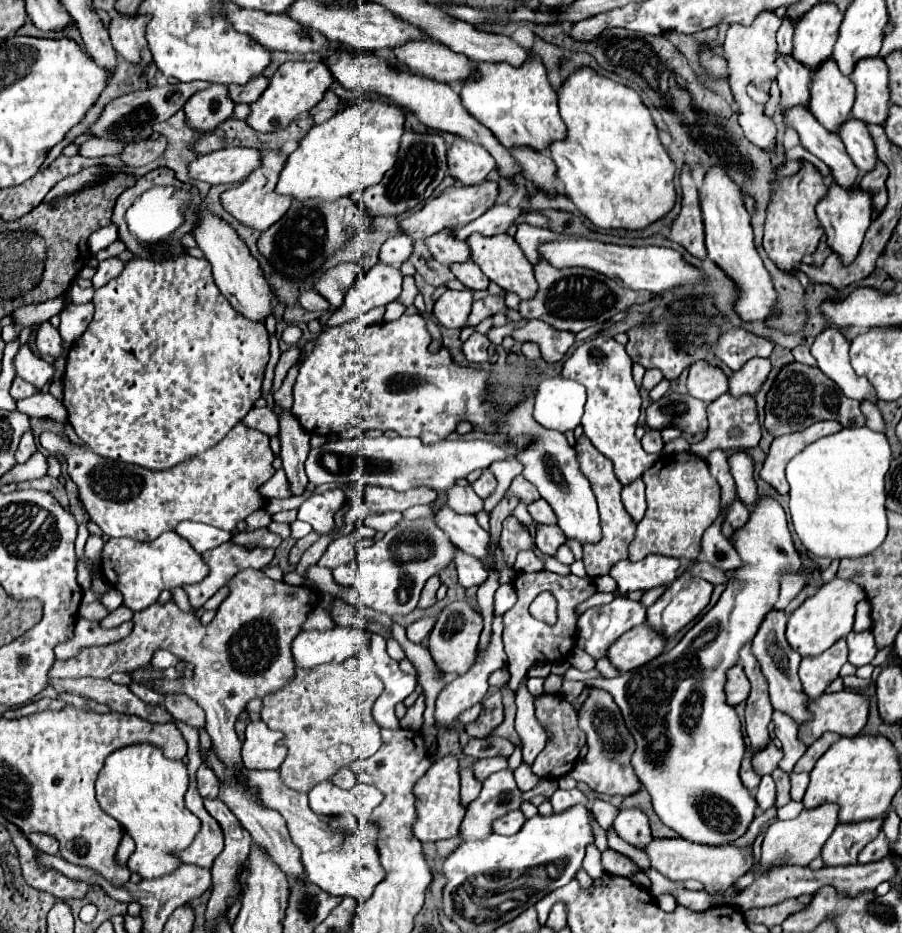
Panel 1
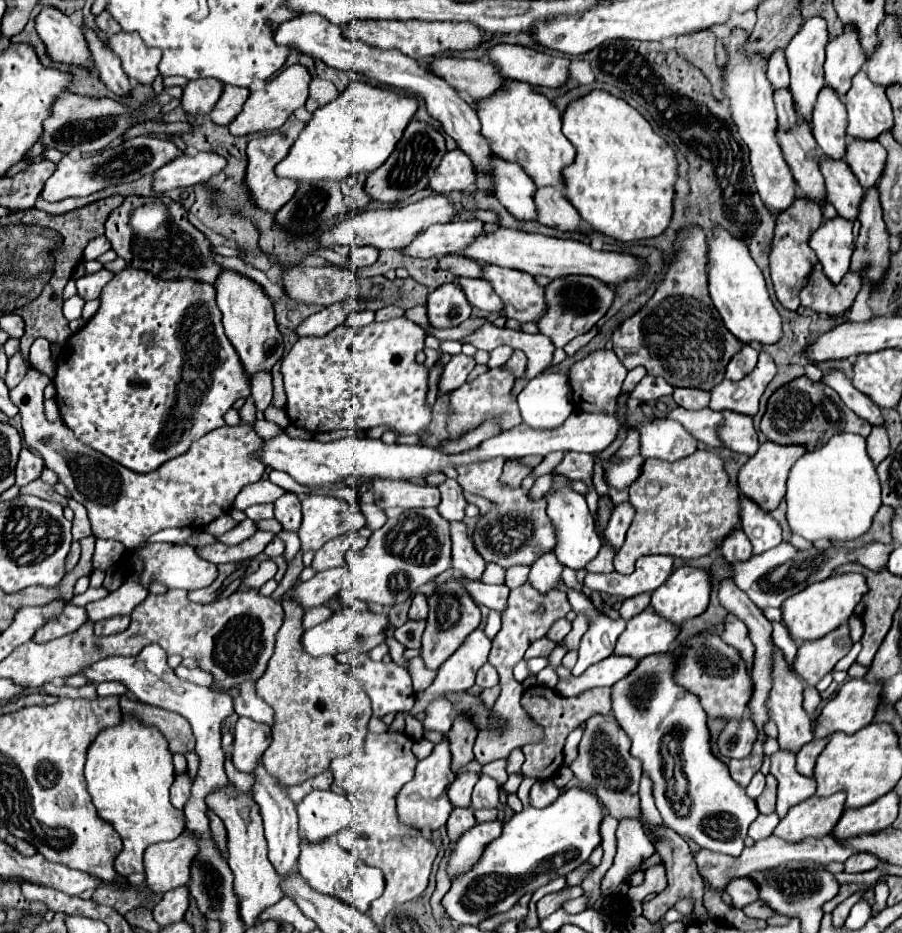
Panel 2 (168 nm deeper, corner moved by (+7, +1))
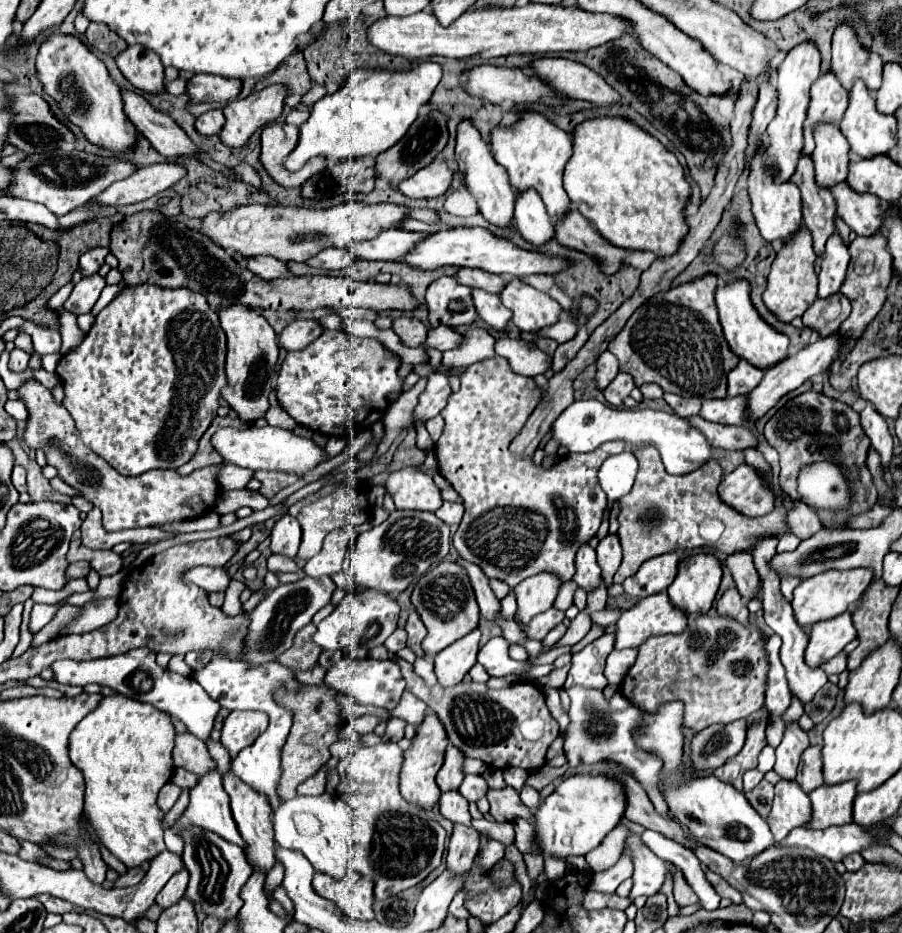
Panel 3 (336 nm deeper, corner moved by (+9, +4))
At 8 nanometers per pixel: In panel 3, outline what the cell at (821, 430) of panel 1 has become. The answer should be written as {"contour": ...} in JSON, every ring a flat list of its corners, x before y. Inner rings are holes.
{"contour":[[741,464,731,474,727,474,721,480,717,494,721,502,749,518,765,516,769,510,775,508,773,492,763,486,761,478,757,478,757,472,751,470,751,466,747,464]]}

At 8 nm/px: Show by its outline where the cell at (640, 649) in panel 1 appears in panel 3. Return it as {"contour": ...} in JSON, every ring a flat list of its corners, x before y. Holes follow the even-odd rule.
{"contour":[[665,592,639,600,617,620,615,648,635,648,649,636,681,634,687,626,687,614,677,610]]}

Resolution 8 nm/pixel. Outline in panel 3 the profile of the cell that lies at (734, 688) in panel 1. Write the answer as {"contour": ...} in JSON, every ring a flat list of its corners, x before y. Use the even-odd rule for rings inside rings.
{"contour":[[699,614,689,620,681,634,651,636,637,648,637,660,621,682,621,694,645,712,657,712,661,704,681,700,685,704,683,726,701,732,711,724,729,724,761,710,765,706,767,672,769,660,765,652,765,638,759,630,747,628,733,618]]}

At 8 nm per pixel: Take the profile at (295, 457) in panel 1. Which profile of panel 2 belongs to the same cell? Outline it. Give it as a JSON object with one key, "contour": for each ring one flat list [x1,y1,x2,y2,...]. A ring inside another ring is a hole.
{"contour":[[287,491,275,501,275,519,281,521,283,529,297,531,301,523,301,501,295,493]]}

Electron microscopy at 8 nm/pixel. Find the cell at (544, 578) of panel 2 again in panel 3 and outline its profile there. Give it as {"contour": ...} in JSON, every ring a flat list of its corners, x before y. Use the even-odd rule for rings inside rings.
{"contour":[[535,574,521,582,515,590,517,598,517,622,529,624,529,620,545,610,549,610,559,592,559,582,551,574]]}

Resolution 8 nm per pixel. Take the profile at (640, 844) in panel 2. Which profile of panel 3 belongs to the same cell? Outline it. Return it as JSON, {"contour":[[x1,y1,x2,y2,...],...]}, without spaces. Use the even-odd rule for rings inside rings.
{"contour":[[637,834,629,836,625,854,631,854,633,862,635,862,631,900,637,896,647,896,647,898,655,896,665,882,665,874,667,874,665,862,661,858,657,858,651,850,645,850,645,846,641,846,641,840]]}

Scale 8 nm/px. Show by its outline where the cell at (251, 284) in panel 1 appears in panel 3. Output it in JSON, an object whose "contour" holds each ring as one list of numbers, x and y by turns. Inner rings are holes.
{"contour":[[229,306,227,310,219,312,221,326,227,334,227,386,221,390,221,398,229,404,231,410,237,412,243,424,253,424,265,416,269,408,269,392,271,392,271,378,275,374,275,364,279,356,277,334,259,316,259,310,247,310,245,306]]}

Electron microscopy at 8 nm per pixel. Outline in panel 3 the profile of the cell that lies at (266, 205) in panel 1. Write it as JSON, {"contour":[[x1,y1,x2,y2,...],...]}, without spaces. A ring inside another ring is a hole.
{"contour":[[285,122,269,124,267,128,263,128,261,134,261,162,265,170,271,174,271,178,283,188,301,186,313,174,321,172,327,166,327,158,311,158,297,172,285,170,283,162,293,152,293,146,297,146,297,140,299,140,299,128]]}

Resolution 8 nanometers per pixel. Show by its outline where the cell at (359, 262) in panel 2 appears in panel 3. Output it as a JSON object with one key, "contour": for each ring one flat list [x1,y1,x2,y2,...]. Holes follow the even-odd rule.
{"contour":[[321,250,321,254,307,258,305,264,313,268,325,268,325,270,337,270,337,268,347,268,353,262,353,256,349,250]]}

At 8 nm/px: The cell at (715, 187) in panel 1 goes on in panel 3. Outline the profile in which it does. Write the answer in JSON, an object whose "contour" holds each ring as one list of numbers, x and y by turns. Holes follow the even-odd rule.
{"contour":[[745,282,725,284,721,290,715,292,715,302,719,308,719,322,723,326,725,340,729,342,729,348,735,352,735,356,761,370,767,370,789,356,789,338,775,332,765,322,761,322,761,318,757,318,757,314,753,312,753,304,749,302,749,286,745,286]]}

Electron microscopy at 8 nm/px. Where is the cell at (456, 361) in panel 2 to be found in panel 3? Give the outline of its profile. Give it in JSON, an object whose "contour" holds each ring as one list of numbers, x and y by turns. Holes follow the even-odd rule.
{"contour":[[433,372,429,376,427,388,419,396,419,404,415,406,413,426,417,426,419,422,427,422,427,420,435,418,445,408,449,394,451,394,449,378,443,372]]}

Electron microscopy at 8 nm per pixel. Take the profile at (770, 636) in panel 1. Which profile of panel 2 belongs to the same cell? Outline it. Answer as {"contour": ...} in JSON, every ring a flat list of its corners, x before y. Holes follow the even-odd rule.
{"contour":[[771,643,771,649,773,649,773,669,771,669,771,681,773,681,773,687,769,691,769,697,767,697,767,711,769,711,769,719,775,721,777,729,779,729,779,745,797,753,805,743,809,743,813,739,813,731,811,731,811,717,807,715,805,707,803,707,803,681,791,671,789,663,785,661,785,655,783,651]]}

